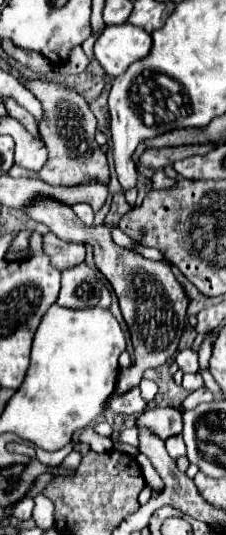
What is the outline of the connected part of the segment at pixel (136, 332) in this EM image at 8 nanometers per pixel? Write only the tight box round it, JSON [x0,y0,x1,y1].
[23,198,187,394]

